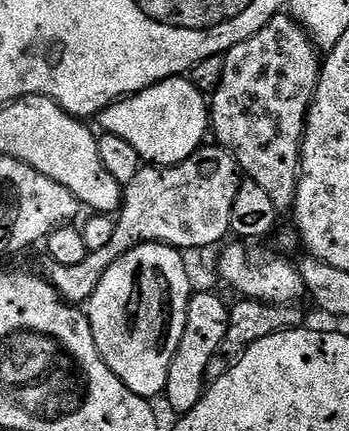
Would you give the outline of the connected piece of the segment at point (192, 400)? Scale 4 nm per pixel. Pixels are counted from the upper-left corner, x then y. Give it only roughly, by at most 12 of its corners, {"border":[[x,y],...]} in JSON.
{"border":[[191,293],[164,399],[192,412],[224,344],[230,306]]}

